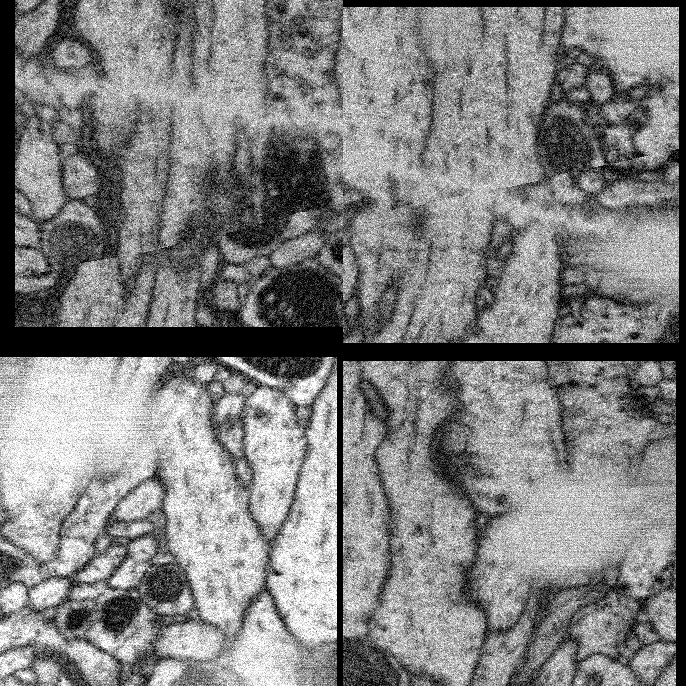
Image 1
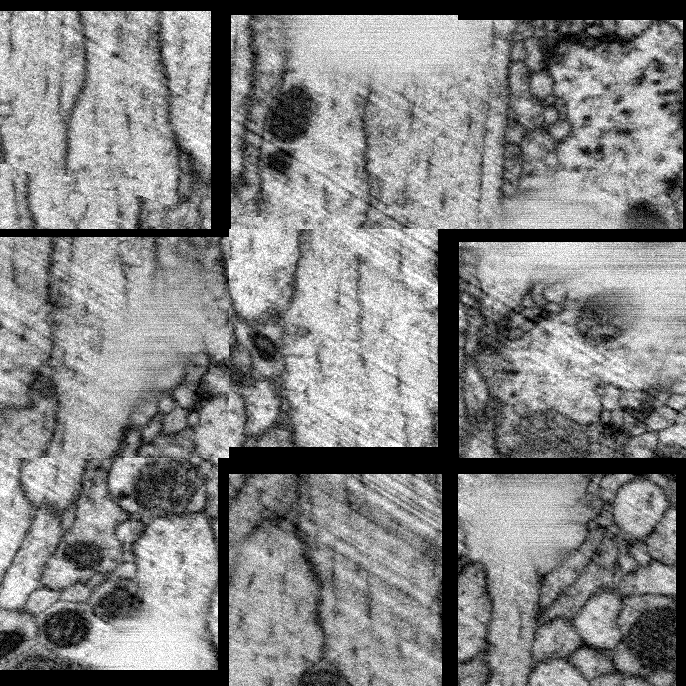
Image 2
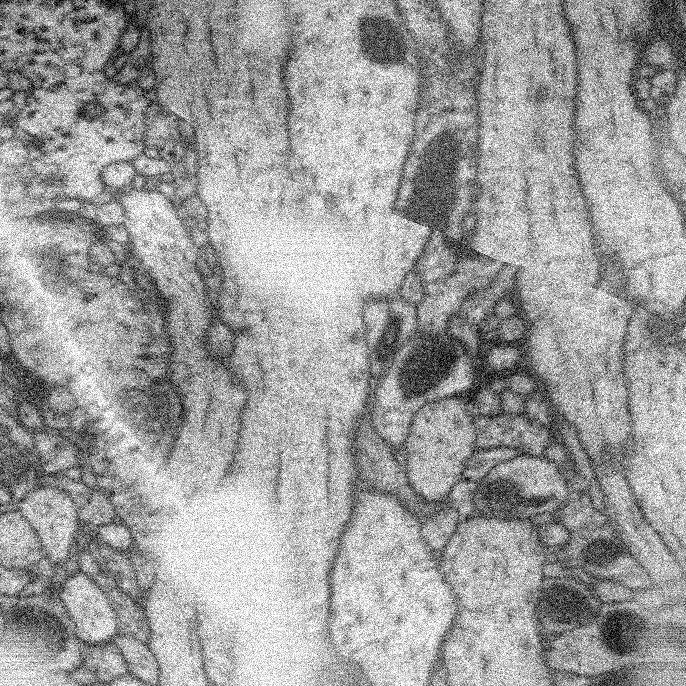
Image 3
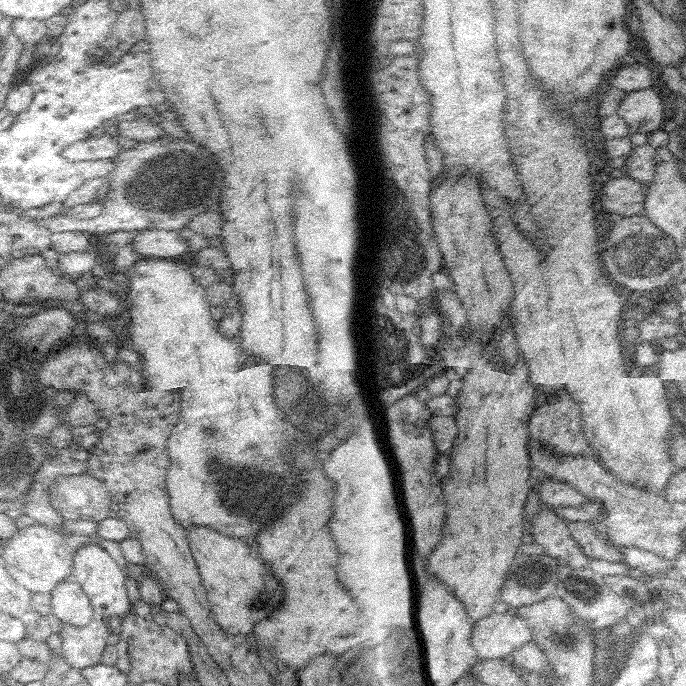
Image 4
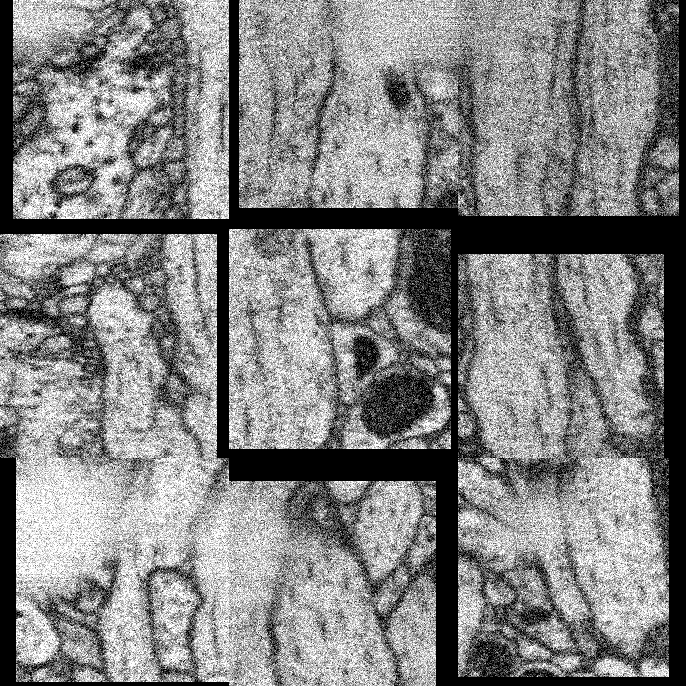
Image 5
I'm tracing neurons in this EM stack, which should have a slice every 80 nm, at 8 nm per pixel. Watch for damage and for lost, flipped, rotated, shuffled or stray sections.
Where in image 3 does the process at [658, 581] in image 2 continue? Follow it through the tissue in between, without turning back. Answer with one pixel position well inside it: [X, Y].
[12, 583]

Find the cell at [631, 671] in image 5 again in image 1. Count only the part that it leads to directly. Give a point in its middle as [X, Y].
[52, 593]

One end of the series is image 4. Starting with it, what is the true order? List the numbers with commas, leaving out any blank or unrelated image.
4, 1, 5, 3, 2

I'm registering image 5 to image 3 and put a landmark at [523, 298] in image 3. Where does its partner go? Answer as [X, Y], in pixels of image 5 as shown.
[468, 400]

